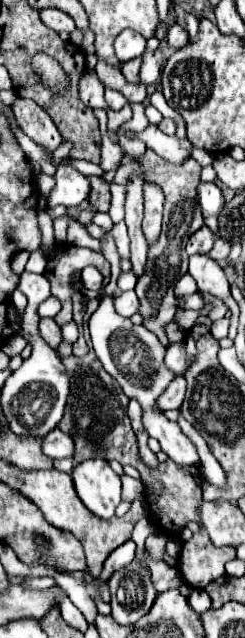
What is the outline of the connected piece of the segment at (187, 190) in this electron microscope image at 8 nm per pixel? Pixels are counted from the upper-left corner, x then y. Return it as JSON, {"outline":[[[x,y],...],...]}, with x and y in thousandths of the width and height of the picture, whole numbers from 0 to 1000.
{"outline":[[[592,235],[584,245],[551,248],[527,245],[535,251],[567,254],[567,260],[592,270],[592,279],[608,285],[633,285],[641,292],[657,292],[657,298],[673,301],[673,329],[665,329],[665,361],[641,373],[641,379],[624,386],[608,386],[608,401],[600,401],[600,414],[592,414],[592,429],[567,436],[551,458],[576,470],[576,486],[567,492],[584,495],[584,508],[600,517],[633,520],[649,527],[649,533],[690,542],[682,527],[673,527],[673,508],[706,505],[706,495],[722,489],[722,473],[714,473],[714,461],[706,451],[722,445],[722,439],[747,433],[747,426],[763,426],[763,411],[771,411],[771,398],[755,395],[755,379],[771,376],[771,370],[788,364],[804,364],[829,354],[829,339],[820,339],[820,323],[804,317],[804,288],[820,285],[820,260],[796,251],[763,251],[755,257],[690,257],[682,251],[665,251],[657,245],[641,245],[624,235]]]}

